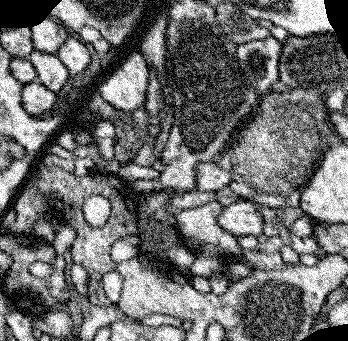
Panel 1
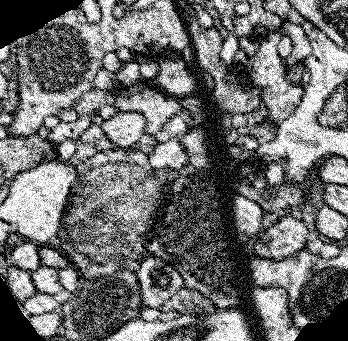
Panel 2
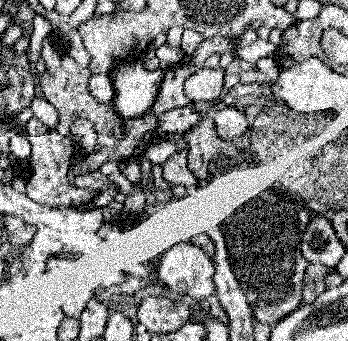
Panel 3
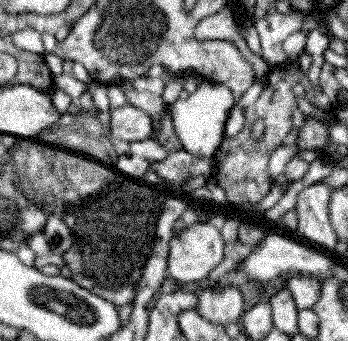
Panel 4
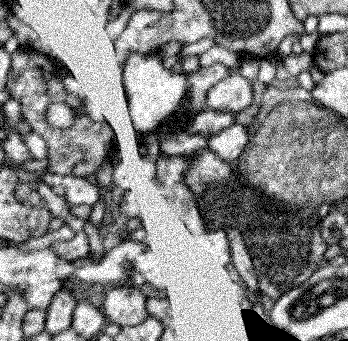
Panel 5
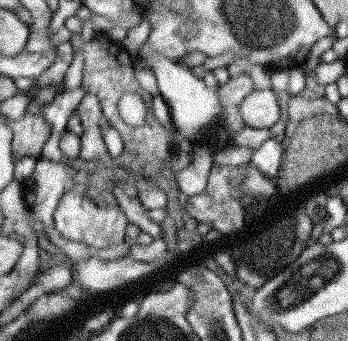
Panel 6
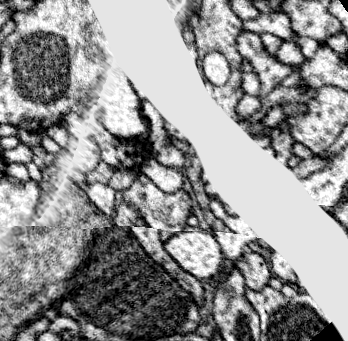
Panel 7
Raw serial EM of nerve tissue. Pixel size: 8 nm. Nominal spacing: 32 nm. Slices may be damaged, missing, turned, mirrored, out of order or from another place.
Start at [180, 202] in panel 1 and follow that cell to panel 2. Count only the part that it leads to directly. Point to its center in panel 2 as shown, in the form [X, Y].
[176, 126]

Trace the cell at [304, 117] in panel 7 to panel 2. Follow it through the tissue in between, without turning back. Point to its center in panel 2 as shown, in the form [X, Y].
[265, 66]

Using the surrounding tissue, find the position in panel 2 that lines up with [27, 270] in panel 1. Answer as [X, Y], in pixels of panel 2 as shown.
[249, 4]

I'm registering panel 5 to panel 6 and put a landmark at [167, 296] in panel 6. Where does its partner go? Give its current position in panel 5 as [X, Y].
[139, 329]

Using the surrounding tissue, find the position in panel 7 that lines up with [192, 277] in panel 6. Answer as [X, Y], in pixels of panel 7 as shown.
[232, 290]

